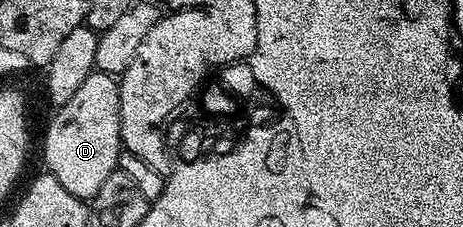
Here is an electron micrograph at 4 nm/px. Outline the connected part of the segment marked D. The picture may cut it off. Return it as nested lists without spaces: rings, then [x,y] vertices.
[[[90,73],[76,95],[57,110],[46,129],[42,153],[46,156],[45,168],[72,195],[82,198],[82,189],[100,191],[108,175],[118,168],[118,155],[124,146],[120,135],[119,82],[111,74]]]

